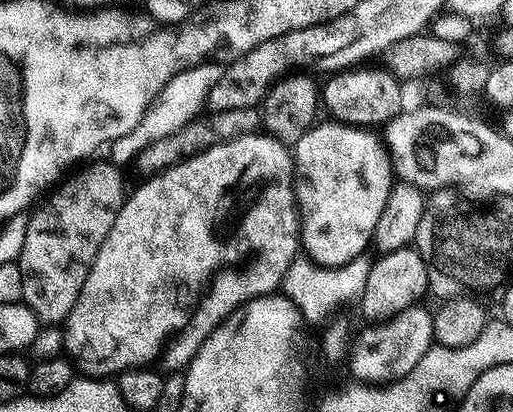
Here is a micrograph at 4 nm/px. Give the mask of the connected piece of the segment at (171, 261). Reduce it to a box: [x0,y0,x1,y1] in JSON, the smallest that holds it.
[62,134,300,378]

